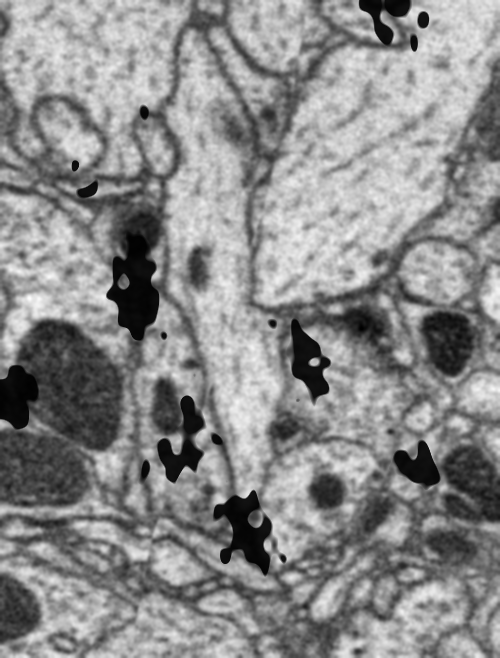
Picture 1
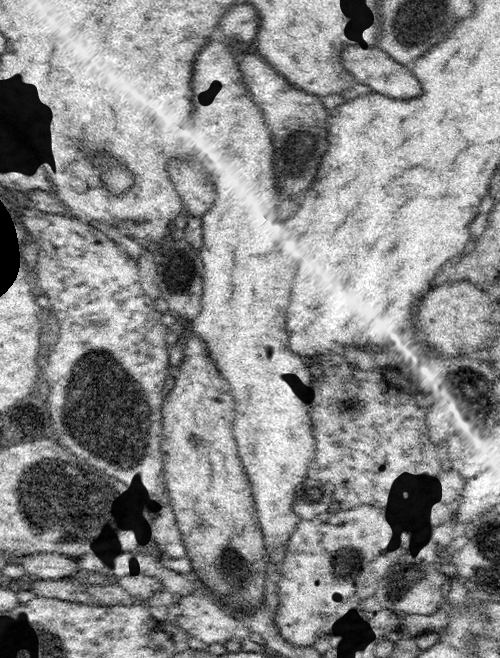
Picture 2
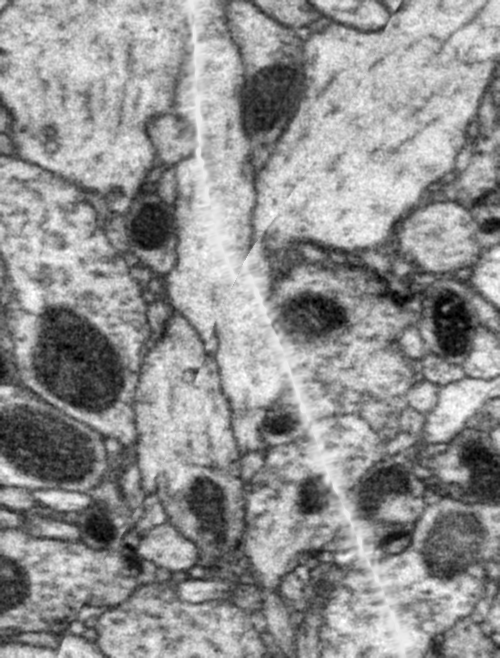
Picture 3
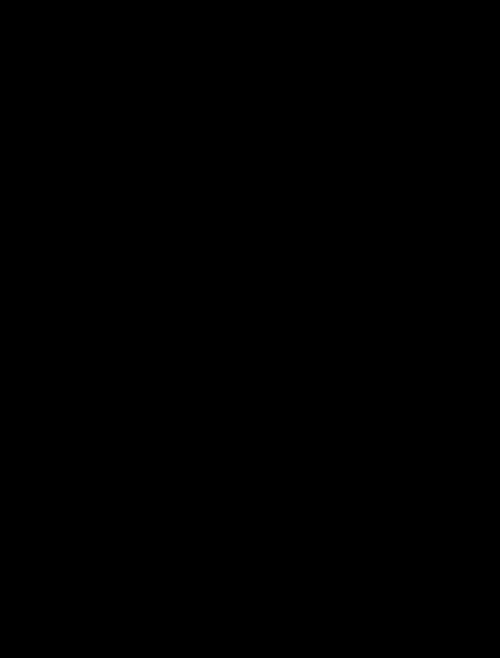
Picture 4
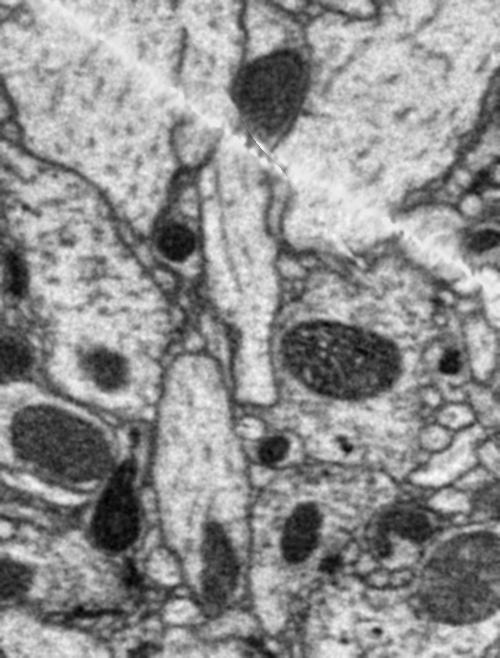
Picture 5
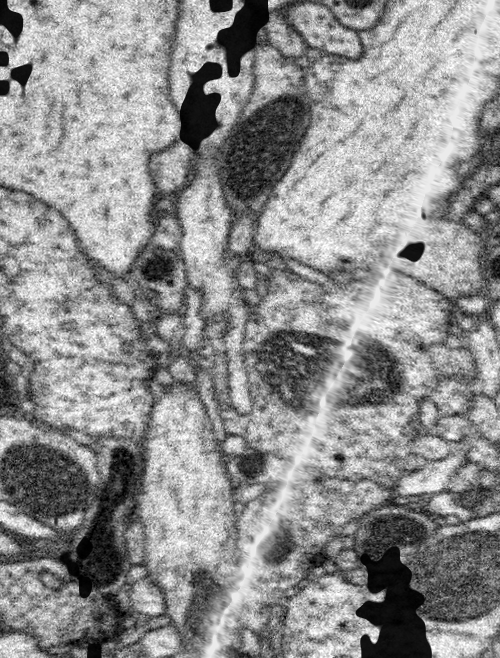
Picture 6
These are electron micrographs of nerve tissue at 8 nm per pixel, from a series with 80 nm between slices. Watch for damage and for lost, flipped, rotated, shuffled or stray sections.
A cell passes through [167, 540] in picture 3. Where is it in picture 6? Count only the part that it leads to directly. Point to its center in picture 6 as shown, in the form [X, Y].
[147, 597]

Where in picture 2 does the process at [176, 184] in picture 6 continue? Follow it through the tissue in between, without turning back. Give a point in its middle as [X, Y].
[192, 181]

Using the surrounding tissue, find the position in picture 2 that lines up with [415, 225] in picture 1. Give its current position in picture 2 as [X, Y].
[435, 272]

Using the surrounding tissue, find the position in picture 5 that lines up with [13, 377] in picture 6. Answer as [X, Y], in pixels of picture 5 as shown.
[35, 346]

